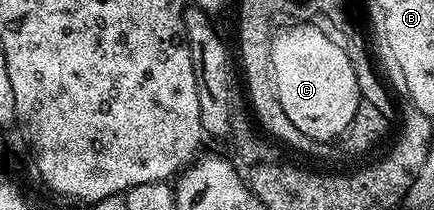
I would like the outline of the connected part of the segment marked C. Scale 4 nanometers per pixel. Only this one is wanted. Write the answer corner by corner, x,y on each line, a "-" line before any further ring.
289,24
274,33
273,47
269,49
271,77
277,88
279,104
283,104
283,112
287,112
291,124
313,141
329,144
332,138
340,139
349,129
351,120
355,120
355,108
359,108
363,99
355,80
355,68
351,68
351,60
347,60
347,52
332,42
320,25
305,25

